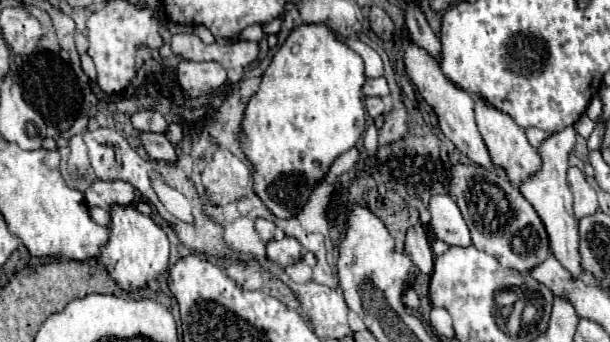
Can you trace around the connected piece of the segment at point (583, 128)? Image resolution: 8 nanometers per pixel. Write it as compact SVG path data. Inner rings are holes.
M582 114L580 120L574 124L574 130L576 130L582 138L588 138L588 136L592 134L592 130L594 130L594 122L592 122L586 114Z

